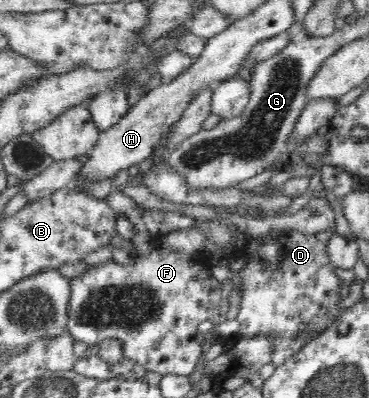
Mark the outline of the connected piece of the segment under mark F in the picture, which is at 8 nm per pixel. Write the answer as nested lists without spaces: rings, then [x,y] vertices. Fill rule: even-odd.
[[[159,233],[152,234],[149,237],[149,250],[146,253],[135,253],[133,258],[129,258],[129,262],[117,262],[117,258],[105,258],[105,262],[90,265],[81,276],[77,276],[69,281],[69,300],[66,306],[66,331],[73,337],[73,340],[85,342],[86,345],[97,347],[101,342],[109,340],[109,338],[118,340],[123,348],[122,358],[133,360],[137,365],[143,367],[146,372],[155,372],[168,376],[175,374],[176,376],[189,377],[196,370],[197,362],[203,354],[202,345],[211,339],[212,330],[216,325],[225,319],[227,304],[221,302],[221,298],[225,298],[225,290],[222,290],[221,282],[213,277],[213,273],[209,268],[210,252],[207,250],[181,250],[181,246],[169,246],[169,242],[165,241],[165,235]]]

